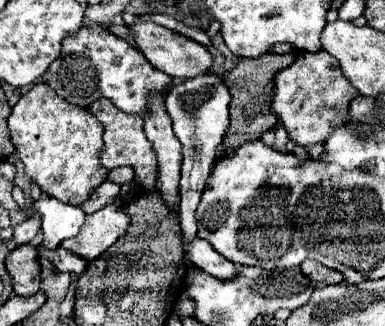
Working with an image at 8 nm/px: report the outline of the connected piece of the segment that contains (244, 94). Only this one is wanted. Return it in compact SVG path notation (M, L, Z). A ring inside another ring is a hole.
M270 52L258 58L242 58L238 66L222 78L232 94L232 100L230 100L230 126L220 144L220 154L232 152L250 140L260 140L264 130L272 130L278 124L276 116L268 112L270 100L272 100L272 76L280 68L286 68L288 64L292 64L292 60L294 60L294 54L270 54Z

